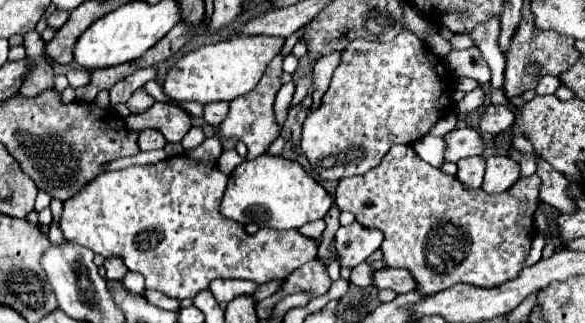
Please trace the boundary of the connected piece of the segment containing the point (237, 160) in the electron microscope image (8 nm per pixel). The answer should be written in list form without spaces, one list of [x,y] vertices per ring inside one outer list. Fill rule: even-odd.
[[[224,149],[223,153],[220,155],[217,160],[217,167],[223,173],[229,175],[231,173],[231,169],[235,167],[235,165],[241,164],[245,159],[242,158],[235,149]]]

